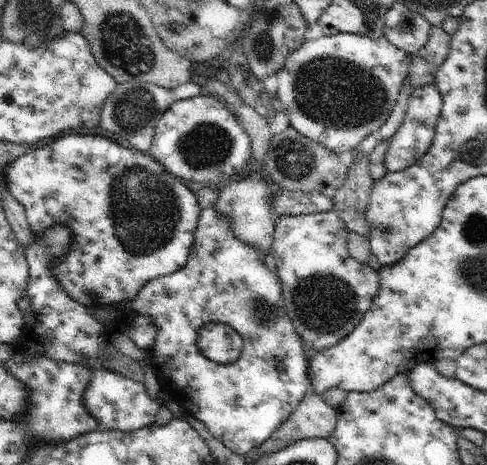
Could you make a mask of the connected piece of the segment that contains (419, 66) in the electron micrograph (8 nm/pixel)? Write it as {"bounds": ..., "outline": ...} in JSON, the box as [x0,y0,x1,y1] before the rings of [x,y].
{"bounds":[407,26,452,89],"outline":[[[431,26],[426,44],[412,55],[407,78],[413,89],[434,82],[438,68],[448,58],[451,40],[452,35],[442,26]]]}

